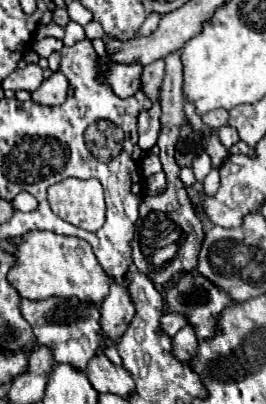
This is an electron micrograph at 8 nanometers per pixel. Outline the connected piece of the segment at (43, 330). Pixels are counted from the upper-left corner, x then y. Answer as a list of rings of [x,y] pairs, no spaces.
[[[22,299],[20,303],[22,315],[32,325],[38,345],[48,345],[54,349],[56,363],[68,363],[72,367],[84,369],[92,355],[104,353],[102,335],[100,335],[100,307],[90,303],[80,303],[74,299],[46,299],[46,301],[30,301]]]

